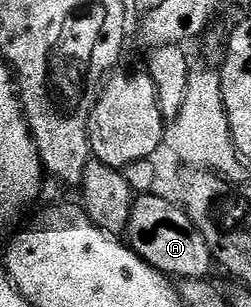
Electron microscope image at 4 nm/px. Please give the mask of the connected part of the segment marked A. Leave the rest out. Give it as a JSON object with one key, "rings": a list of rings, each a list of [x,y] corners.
{"rings":[[[143,193],[134,200],[125,232],[126,242],[162,275],[179,281],[207,279],[213,268],[213,249],[178,202],[170,203],[160,193]]]}

